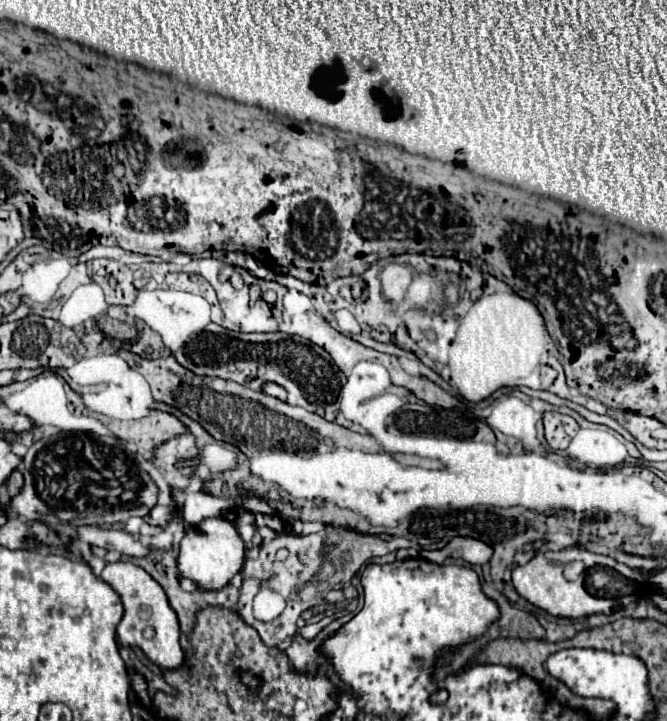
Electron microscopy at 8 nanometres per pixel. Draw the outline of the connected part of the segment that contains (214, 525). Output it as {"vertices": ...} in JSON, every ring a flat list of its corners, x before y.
{"vertices":[[223,517,205,519,185,531,181,539,177,569,181,577,195,581,205,591,217,591,231,583,231,579,241,571,245,561,245,545,239,537,235,525]]}

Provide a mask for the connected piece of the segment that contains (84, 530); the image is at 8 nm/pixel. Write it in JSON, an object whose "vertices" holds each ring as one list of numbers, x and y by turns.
{"vertices":[[83,525,83,527,77,527,77,537,75,539,85,541,89,545,97,545,97,547,105,547,105,549,115,549,119,553,133,555,133,557,143,557,143,555,149,553,149,547,137,543,131,535,127,535,123,531,115,531,115,529]]}

